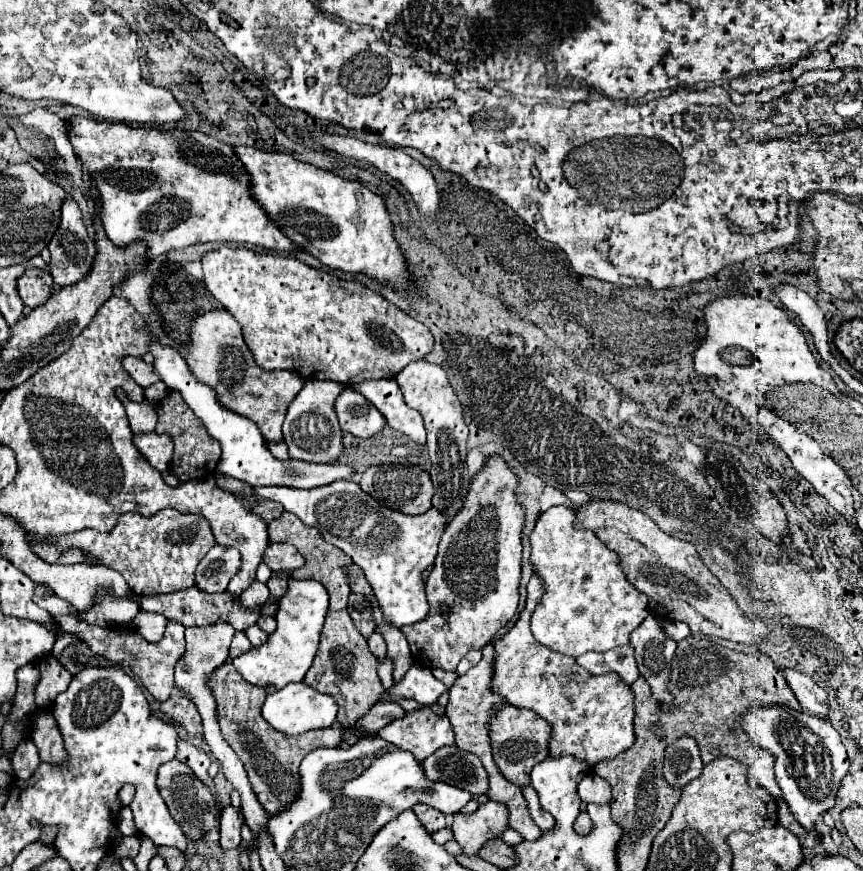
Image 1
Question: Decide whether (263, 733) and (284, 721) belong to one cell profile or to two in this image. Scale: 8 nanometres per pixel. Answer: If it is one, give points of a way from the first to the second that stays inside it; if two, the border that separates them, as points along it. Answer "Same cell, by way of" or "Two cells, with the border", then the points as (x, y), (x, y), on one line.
Two cells, with the border (267, 694), (261, 712), (264, 719), (270, 724), (270, 727), (273, 727), (278, 733), (298, 736), (308, 731), (333, 727), (337, 724)

